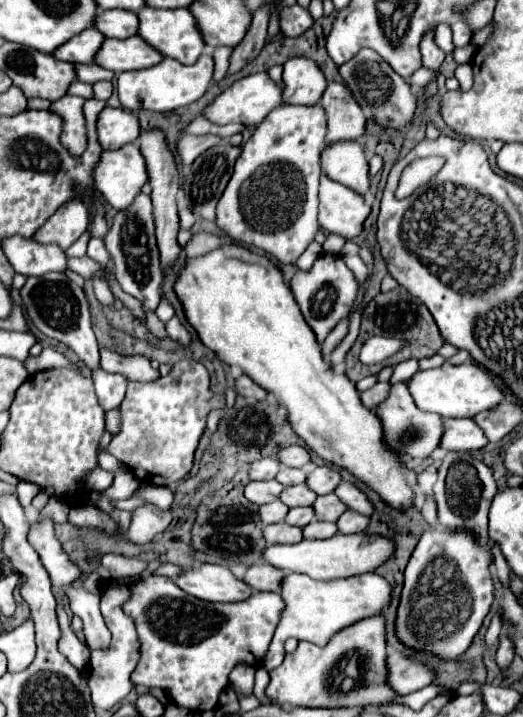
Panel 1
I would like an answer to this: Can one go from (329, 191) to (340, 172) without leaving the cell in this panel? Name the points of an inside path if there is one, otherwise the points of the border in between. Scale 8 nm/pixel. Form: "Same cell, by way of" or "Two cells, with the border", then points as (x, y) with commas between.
Two cells, with the border (321, 175), (326, 175), (330, 180), (339, 182), (351, 188), (354, 192), (365, 195)

